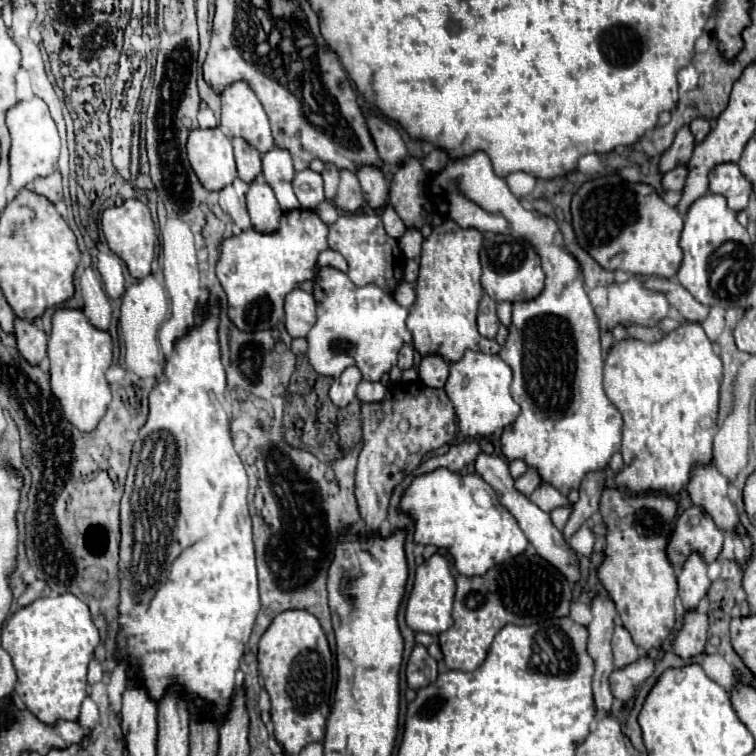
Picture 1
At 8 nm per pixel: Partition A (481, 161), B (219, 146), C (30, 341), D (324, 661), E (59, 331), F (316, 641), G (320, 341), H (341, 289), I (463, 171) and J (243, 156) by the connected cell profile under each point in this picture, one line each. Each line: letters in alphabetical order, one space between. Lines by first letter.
A I
B
C
D F
E
G H
J

